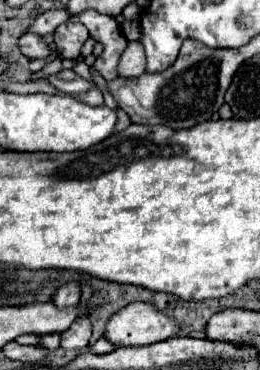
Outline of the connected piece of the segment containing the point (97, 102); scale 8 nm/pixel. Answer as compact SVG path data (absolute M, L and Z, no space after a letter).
M96 86L90 88L90 90L84 92L84 94L74 94L74 98L80 100L80 102L86 102L86 104L90 104L90 106L102 106L102 104L104 104L102 92L100 92Z

